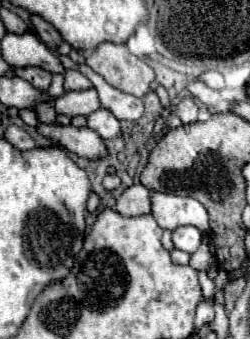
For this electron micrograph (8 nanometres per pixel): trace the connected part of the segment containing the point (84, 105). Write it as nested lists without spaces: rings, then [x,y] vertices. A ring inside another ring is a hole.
[[[95,89],[69,91],[69,93],[63,93],[61,97],[53,97],[53,99],[55,99],[57,113],[69,115],[69,117],[75,117],[75,115],[85,115],[87,117],[101,107]]]

